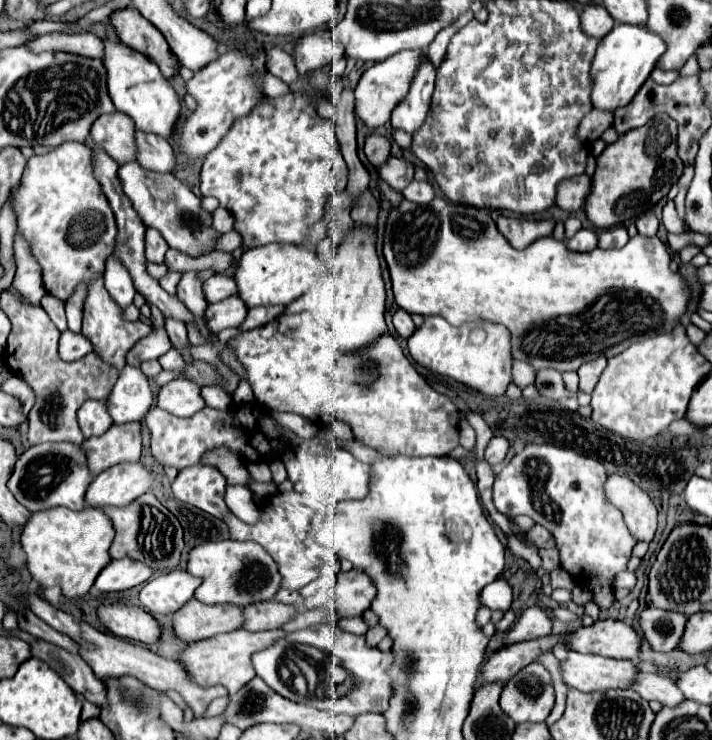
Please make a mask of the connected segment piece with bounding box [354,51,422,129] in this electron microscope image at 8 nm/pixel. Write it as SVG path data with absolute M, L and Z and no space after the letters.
M400 51L392 57L388 57L386 61L376 63L374 67L370 67L358 81L354 93L356 93L356 117L368 127L368 129L376 129L384 123L390 121L390 113L392 109L404 99L404 95L408 93L410 81L420 65L420 57L422 51Z

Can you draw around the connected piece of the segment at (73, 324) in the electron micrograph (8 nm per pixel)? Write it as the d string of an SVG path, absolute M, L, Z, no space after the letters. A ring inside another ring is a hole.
M80 283L72 297L66 301L66 317L68 317L68 327L74 333L80 333L82 327L82 307L84 307L84 299L88 293L88 283Z

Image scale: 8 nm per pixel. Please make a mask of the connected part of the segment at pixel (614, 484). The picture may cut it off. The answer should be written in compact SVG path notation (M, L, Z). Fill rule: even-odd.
M610 475L604 491L608 501L622 511L630 533L638 541L652 541L658 527L658 511L648 493L642 491L632 479L620 475Z

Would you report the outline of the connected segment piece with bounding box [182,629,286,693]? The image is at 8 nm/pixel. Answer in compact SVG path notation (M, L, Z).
M236 629L224 635L216 635L204 641L194 641L190 643L190 647L186 647L186 651L182 653L182 665L186 667L186 671L192 675L192 679L198 685L224 685L230 693L232 691L240 691L240 687L244 687L248 681L252 681L256 677L256 671L252 667L252 653L270 647L272 643L276 643L276 639L280 639L280 635L286 635L286 631L282 629L272 629L272 631L246 631L246 629Z

